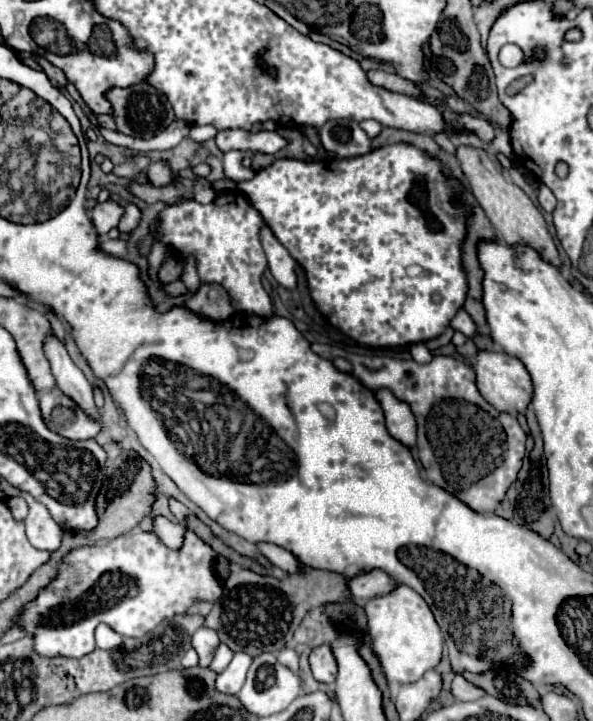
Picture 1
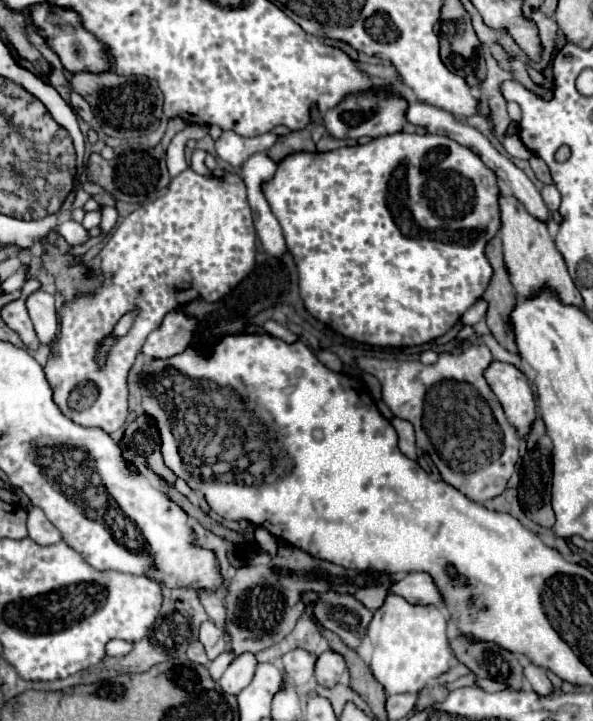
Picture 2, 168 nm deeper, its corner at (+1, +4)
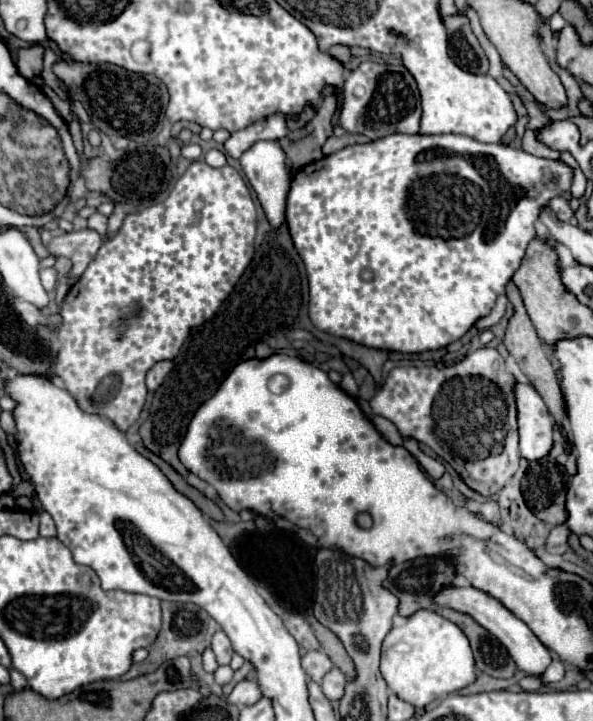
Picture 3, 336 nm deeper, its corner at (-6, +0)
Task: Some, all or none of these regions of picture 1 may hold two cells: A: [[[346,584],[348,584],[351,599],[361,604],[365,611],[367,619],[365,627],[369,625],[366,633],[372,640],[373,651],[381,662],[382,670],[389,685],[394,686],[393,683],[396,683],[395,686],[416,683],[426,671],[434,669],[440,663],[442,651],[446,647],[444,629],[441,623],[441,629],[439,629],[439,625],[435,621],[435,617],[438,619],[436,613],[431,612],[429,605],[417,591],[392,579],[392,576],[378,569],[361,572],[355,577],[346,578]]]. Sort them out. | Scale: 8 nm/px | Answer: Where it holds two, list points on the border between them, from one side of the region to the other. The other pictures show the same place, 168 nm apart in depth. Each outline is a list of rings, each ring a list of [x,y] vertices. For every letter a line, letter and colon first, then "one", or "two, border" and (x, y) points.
A: two, border (398, 583), (387, 593), (369, 598), (360, 603)

